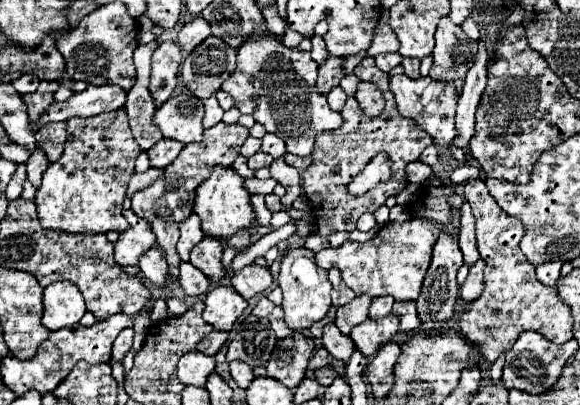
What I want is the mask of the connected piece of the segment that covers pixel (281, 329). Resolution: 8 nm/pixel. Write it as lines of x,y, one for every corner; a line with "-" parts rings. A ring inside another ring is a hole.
274,307
274,311
268,315
268,321
270,321
270,327
272,327
272,331
276,333
276,337
278,339
286,339
286,337
290,337
294,331
284,323
284,319
282,319
282,315
284,315
284,311
282,311
282,307

